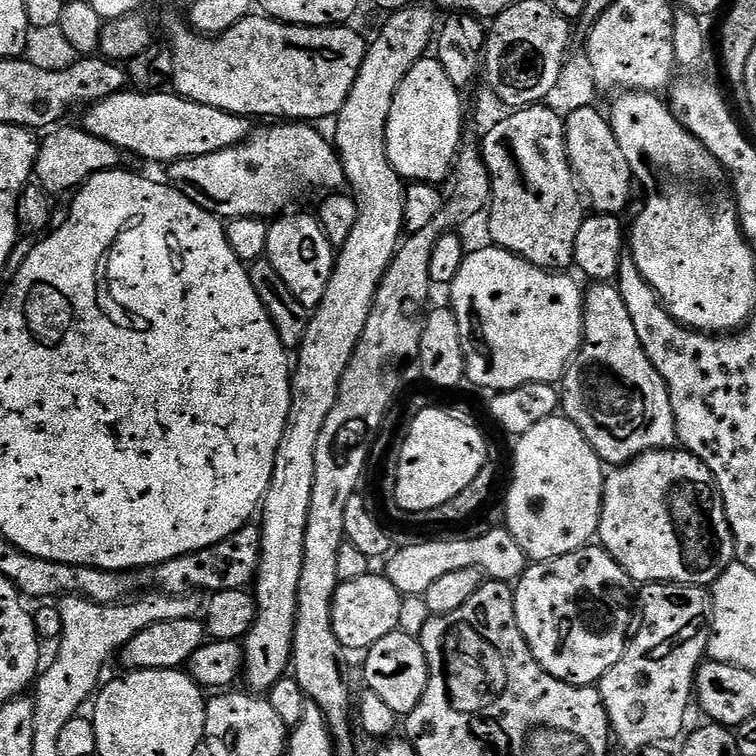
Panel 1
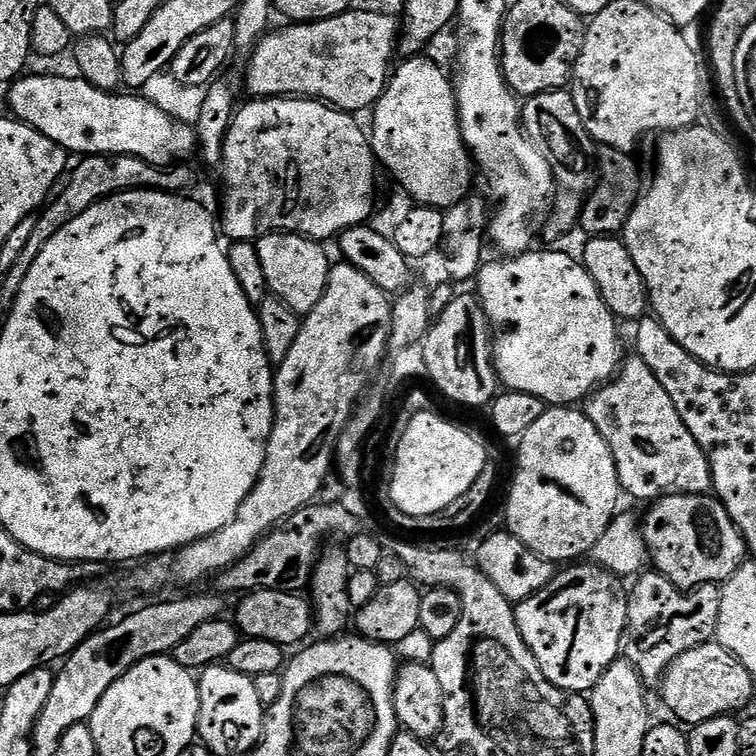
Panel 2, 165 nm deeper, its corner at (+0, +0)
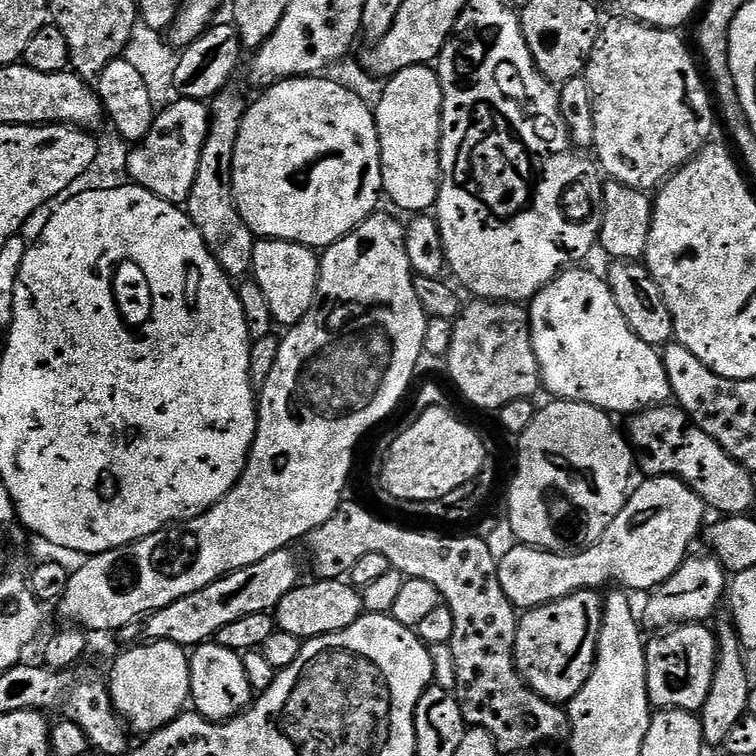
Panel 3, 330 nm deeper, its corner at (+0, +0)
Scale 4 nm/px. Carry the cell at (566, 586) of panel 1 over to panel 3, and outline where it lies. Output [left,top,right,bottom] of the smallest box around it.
[516,590,603,700]

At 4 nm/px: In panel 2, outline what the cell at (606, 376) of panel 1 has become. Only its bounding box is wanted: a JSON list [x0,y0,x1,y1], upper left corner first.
[582,356,712,502]

